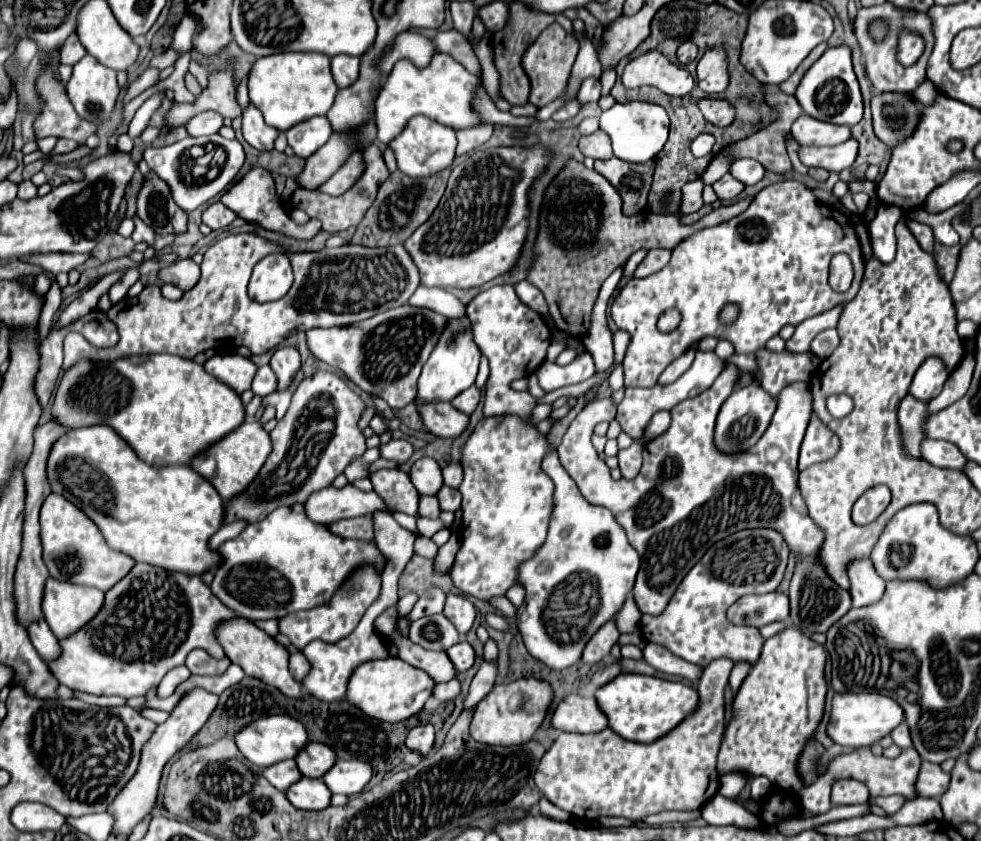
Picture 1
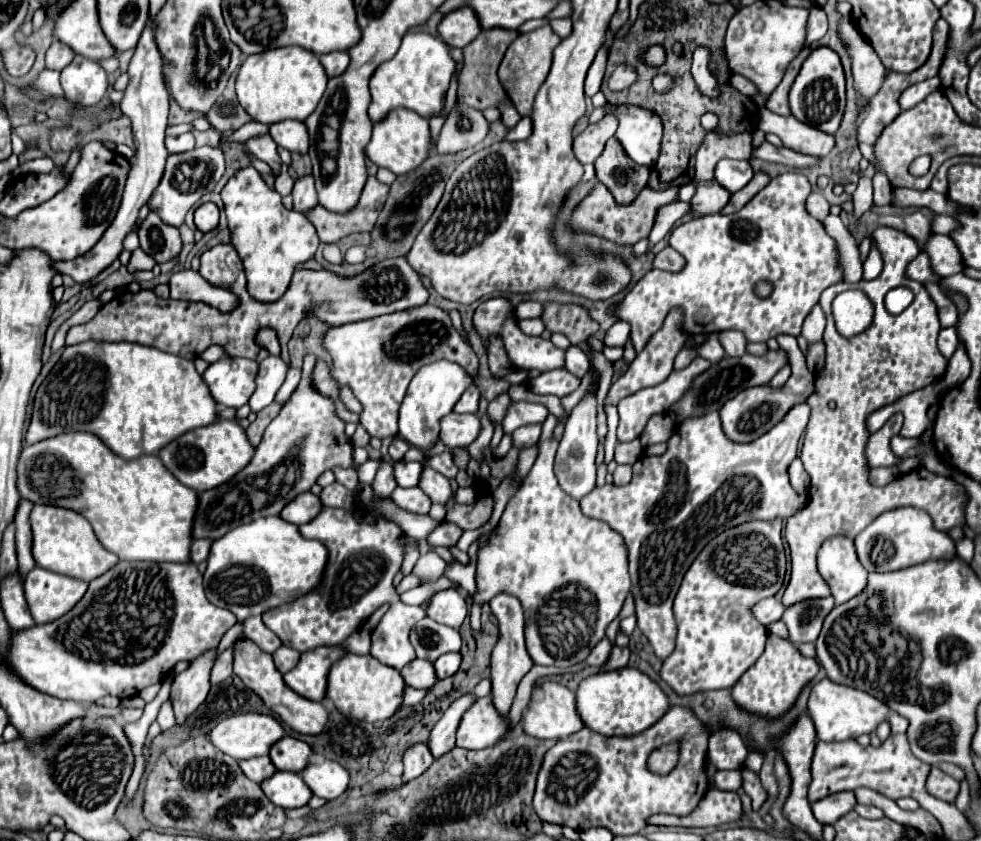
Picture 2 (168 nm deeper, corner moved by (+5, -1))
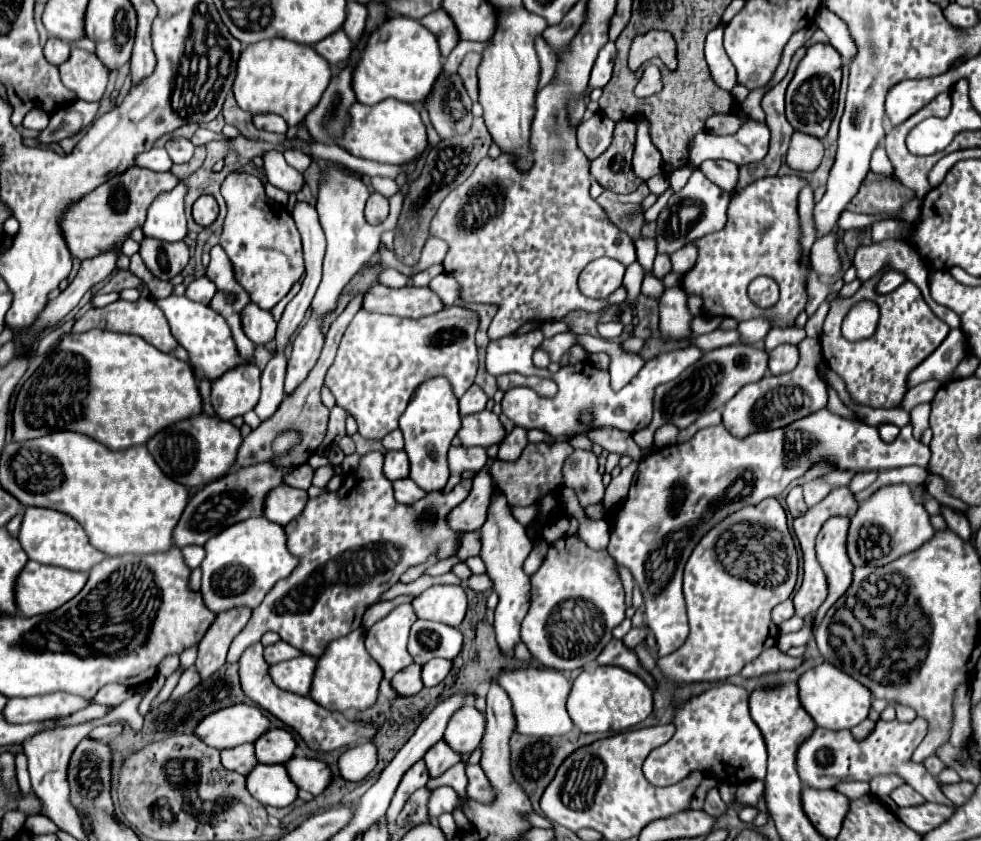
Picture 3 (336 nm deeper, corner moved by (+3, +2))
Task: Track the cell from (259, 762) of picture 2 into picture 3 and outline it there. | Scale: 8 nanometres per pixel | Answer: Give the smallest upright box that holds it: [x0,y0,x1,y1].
[220,745,258,775]

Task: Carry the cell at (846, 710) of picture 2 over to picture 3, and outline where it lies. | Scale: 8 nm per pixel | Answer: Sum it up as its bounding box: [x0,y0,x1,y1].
[798,661,872,731]

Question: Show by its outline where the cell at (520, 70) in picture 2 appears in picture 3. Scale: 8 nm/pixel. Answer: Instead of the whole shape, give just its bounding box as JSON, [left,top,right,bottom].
[536,35,556,89]

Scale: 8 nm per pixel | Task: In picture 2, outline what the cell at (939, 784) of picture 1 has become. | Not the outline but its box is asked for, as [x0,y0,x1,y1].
[926,766,960,802]

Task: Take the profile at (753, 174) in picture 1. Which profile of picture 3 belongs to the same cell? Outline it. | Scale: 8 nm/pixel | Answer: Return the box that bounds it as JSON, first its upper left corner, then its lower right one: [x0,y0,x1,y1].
[700,159,740,193]

